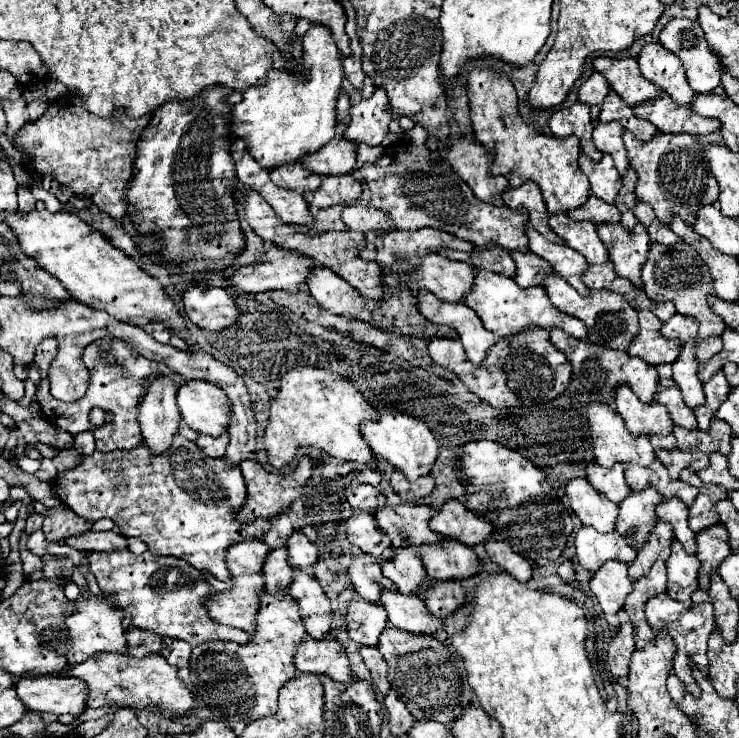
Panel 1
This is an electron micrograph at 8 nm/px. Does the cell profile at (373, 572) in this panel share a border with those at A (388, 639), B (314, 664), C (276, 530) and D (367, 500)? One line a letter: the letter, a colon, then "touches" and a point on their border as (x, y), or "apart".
A: apart
B: apart
C: apart
D: apart

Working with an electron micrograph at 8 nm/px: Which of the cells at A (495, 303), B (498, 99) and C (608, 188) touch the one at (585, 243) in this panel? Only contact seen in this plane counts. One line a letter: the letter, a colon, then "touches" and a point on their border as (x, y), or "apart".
A: apart
B: touches (558, 212)
C: apart

